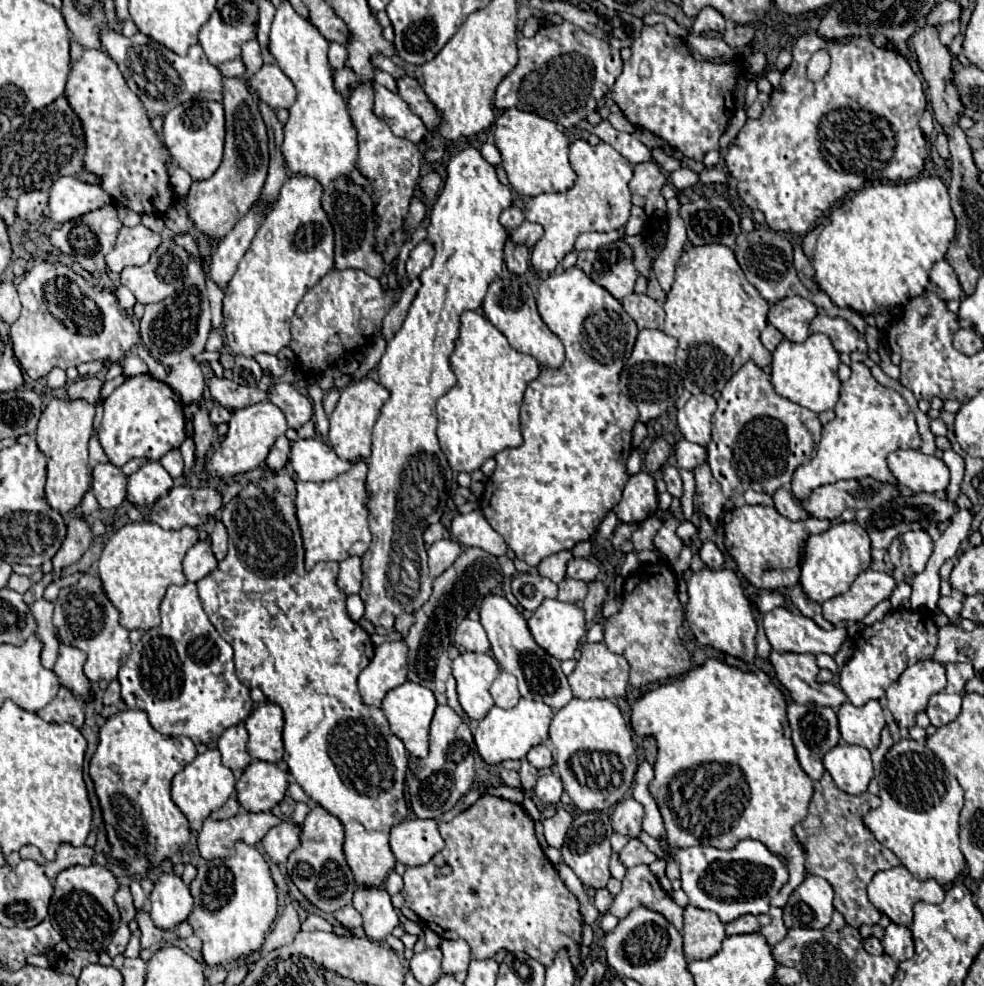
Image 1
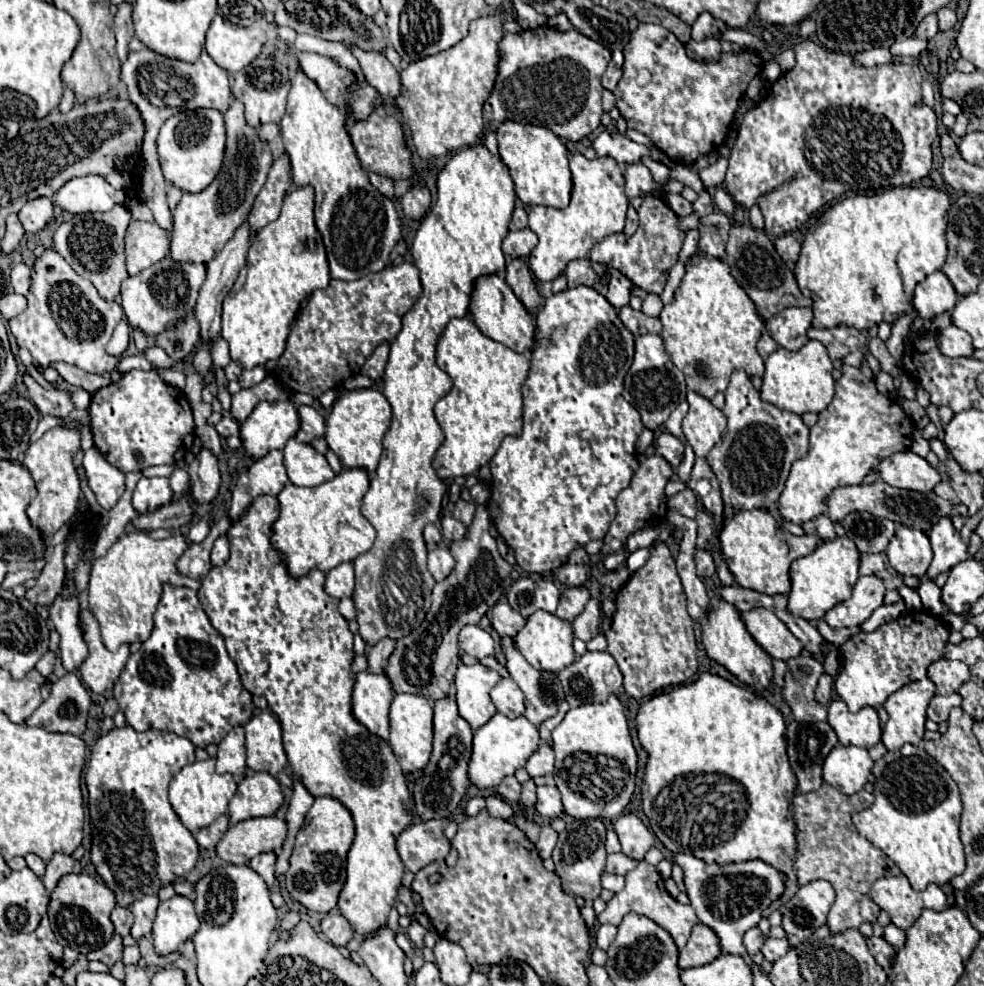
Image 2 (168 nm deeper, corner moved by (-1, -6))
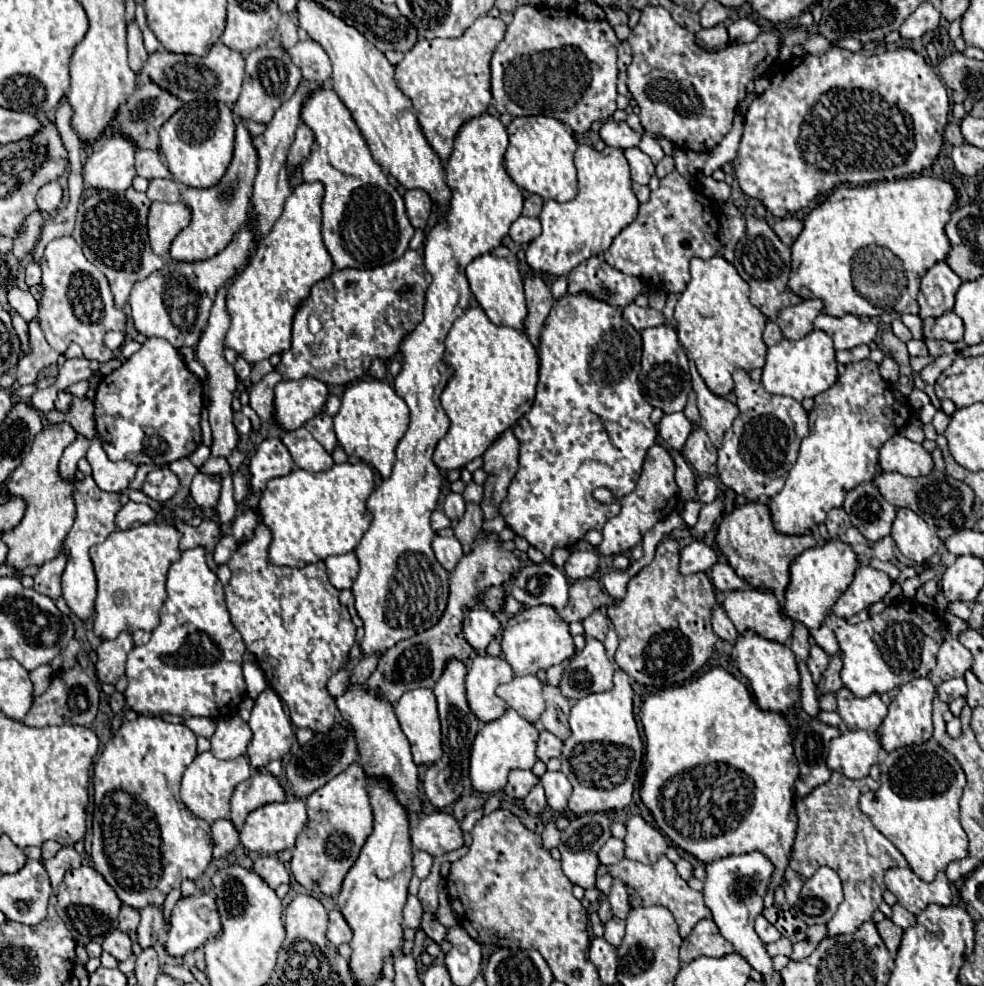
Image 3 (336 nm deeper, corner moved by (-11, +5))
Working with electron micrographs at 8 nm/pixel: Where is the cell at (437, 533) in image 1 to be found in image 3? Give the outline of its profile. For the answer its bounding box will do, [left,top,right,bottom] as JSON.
[431,509,449,531]

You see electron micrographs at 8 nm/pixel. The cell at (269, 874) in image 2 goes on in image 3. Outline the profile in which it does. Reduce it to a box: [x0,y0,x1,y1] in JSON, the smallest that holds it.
[253,855,289,889]

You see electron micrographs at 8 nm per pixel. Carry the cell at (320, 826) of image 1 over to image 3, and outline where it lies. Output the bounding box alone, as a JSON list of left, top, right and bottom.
[291,763,373,895]

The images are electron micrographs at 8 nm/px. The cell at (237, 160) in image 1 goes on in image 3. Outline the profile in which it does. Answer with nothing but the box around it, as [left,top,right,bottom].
[169,123,257,263]

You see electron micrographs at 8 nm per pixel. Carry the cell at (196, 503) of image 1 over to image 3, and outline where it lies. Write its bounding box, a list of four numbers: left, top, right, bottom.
[115,501,155,529]

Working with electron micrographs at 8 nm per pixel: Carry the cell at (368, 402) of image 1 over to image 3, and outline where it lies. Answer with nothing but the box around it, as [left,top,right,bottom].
[333,379,409,479]

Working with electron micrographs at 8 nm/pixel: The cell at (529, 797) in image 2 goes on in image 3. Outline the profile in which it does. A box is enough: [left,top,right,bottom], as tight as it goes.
[523,783,547,815]

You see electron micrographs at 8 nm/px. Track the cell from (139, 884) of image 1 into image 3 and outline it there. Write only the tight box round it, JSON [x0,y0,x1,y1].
[137,907,163,949]

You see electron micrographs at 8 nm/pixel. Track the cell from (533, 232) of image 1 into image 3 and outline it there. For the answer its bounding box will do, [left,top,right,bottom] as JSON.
[509,217,541,243]

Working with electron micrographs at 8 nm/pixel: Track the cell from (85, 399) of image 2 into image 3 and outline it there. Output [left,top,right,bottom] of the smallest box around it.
[7,289,37,321]

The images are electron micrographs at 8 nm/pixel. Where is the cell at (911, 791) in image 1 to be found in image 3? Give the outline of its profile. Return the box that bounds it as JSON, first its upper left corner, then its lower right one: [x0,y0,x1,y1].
[861,737,967,881]

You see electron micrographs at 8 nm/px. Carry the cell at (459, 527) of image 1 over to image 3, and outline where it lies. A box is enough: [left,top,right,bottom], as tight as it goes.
[443,493,465,521]

